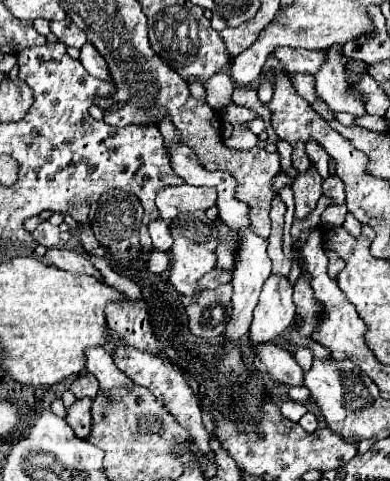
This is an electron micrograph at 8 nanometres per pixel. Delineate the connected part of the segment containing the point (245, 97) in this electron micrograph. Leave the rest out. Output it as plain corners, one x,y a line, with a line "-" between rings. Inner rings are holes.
236,86
236,88
234,88
234,94
232,94
232,102
234,102
234,104
240,104
240,106
246,106
246,108
252,108
252,110
264,120
268,141
271,143
278,141
279,138
271,126
271,112
264,110
264,104
258,100
254,86
246,86
246,88
238,88
238,86

